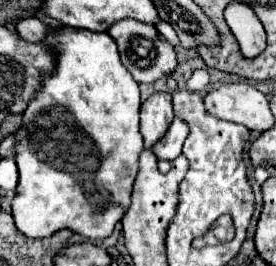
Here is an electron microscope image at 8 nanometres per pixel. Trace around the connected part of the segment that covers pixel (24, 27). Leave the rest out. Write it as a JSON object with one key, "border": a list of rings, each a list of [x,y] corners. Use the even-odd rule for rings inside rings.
{"border":[[[24,18],[16,22],[18,34],[28,42],[42,42],[48,36],[48,26],[40,18]]]}

